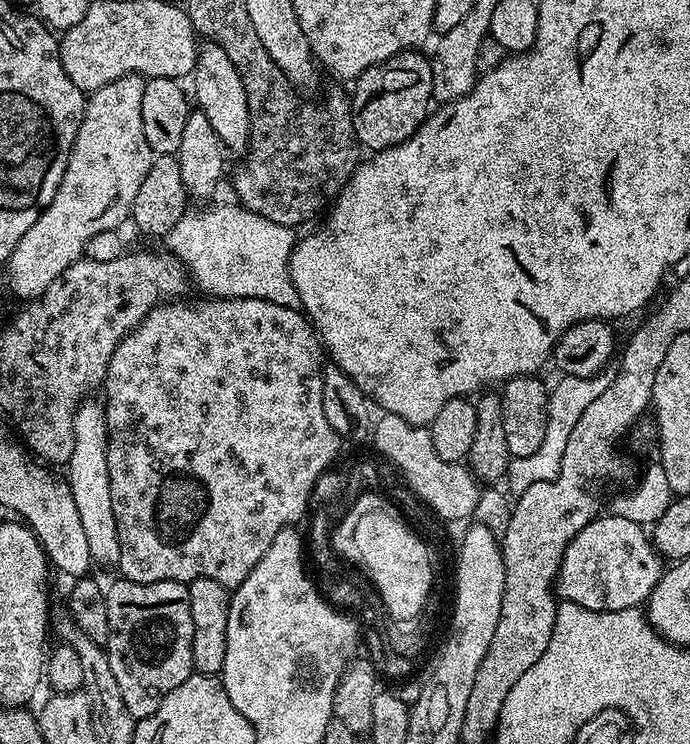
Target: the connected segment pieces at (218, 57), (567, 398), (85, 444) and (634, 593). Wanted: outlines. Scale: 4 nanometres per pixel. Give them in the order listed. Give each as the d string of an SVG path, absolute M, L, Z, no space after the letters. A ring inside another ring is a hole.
M204 42L197 47L196 50L196 65L194 66L194 70L192 71L192 75L190 77L190 83L193 84L193 88L190 88L191 95L194 97L195 107L202 114L206 114L206 118L210 122L210 126L214 126L214 134L218 134L218 138L223 142L225 149L229 153L237 152L237 154L243 153L245 149L248 147L248 135L250 134L250 110L248 109L248 103L246 102L246 90L242 86L242 78L240 77L240 71L234 66L234 62L230 62L230 57L227 56L226 50L222 50L222 46L218 46L217 44L211 42Z
M604 374L590 378L561 375L559 379L556 385L551 385L548 393L548 421L546 435L542 437L542 446L538 446L538 450L534 450L534 454L526 458L513 458L508 462L506 485L508 484L509 493L519 494L534 486L534 482L551 482L558 478L558 470L562 470L562 456L566 454L566 442L570 442L570 432L574 430L578 418L582 418L590 402L594 402L598 394L606 391L609 381L609 377Z
M84 398L76 405L74 418L74 454L66 465L66 479L74 494L74 506L78 506L78 515L82 518L82 527L86 529L86 543L90 546L90 558L93 565L115 569L120 562L122 546L118 542L118 526L114 518L114 506L110 498L110 474L108 473L108 423L104 417L104 405L99 399Z
M601 514L582 530L578 530L578 534L566 546L554 588L560 600L569 600L586 610L613 612L640 608L651 598L651 592L658 585L661 573L662 557L652 545L651 535L646 531L645 525L613 514Z

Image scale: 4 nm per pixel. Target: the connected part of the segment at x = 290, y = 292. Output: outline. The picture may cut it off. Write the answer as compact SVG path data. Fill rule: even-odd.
M235 203L232 204L224 204L221 208L208 208L205 212L195 212L195 210L185 212L184 217L178 222L178 226L174 226L174 230L170 230L167 234L167 251L177 256L184 263L184 267L188 269L189 277L194 281L195 287L197 284L204 291L201 293L207 294L209 297L221 300L225 300L226 298L262 298L266 302L278 302L278 306L297 307L298 301L296 299L296 291L294 290L294 282L290 278L290 270L288 269L290 254L292 253L292 249L296 247L297 233L278 222L270 222L270 218L262 218L258 214L254 214L248 208L237 206Z

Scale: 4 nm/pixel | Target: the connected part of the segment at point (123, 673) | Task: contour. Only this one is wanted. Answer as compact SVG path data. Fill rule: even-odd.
M116 578L104 593L106 615L109 618L109 636L106 645L110 670L114 670L114 678L118 681L118 690L122 690L122 702L126 702L126 710L136 721L150 718L158 706L162 706L162 698L170 694L170 690L178 690L188 676L193 675L192 639L194 638L194 618L190 618L190 594L187 583L178 580L162 582L134 582Z

